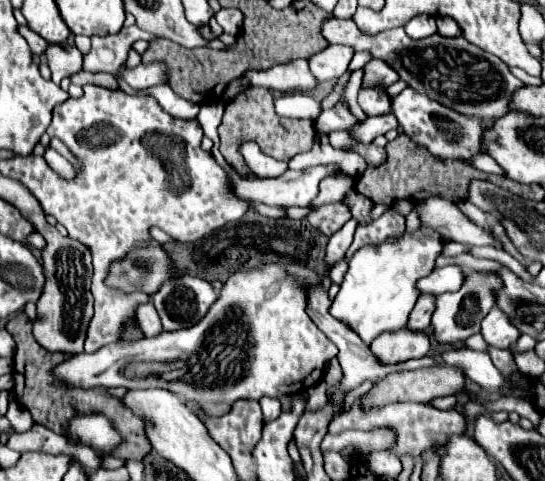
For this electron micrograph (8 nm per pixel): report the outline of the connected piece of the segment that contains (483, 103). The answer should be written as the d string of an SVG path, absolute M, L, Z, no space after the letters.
M335 16L325 20L321 24L321 30L329 44L347 44L353 46L357 52L369 50L373 58L381 58L387 64L391 64L399 72L399 78L405 80L411 88L465 116L505 116L509 110L513 90L523 86L523 82L509 72L505 62L467 42L463 36L445 38L441 34L433 34L415 42L405 34L403 28L393 28L379 34L363 34L351 18L343 20Z

